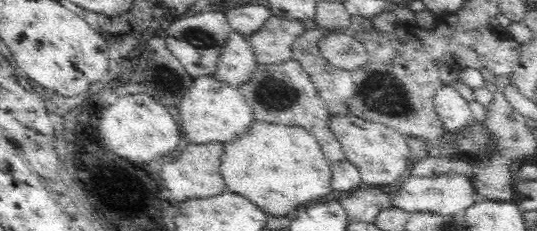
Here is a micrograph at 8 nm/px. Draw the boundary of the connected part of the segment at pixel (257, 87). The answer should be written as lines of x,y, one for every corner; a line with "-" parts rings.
292,58
282,61
280,64
257,63
252,70
250,80
246,80
238,89
240,89
246,104
250,105
253,121
290,124
290,126
305,128
316,137
329,164
345,160
342,144
338,142
328,127
331,114
318,95
310,75
304,71
304,67
298,61

